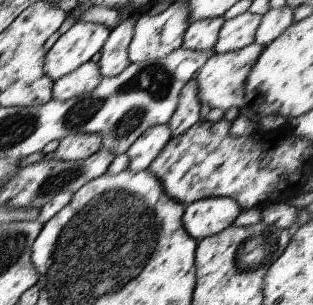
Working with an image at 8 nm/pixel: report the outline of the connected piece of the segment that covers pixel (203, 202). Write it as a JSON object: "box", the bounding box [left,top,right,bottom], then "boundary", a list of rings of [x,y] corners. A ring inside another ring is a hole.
{"box":[183,198,242,239],"boundary":[[[203,198],[186,205],[183,227],[193,239],[205,239],[229,227],[242,212],[231,198]]]}

